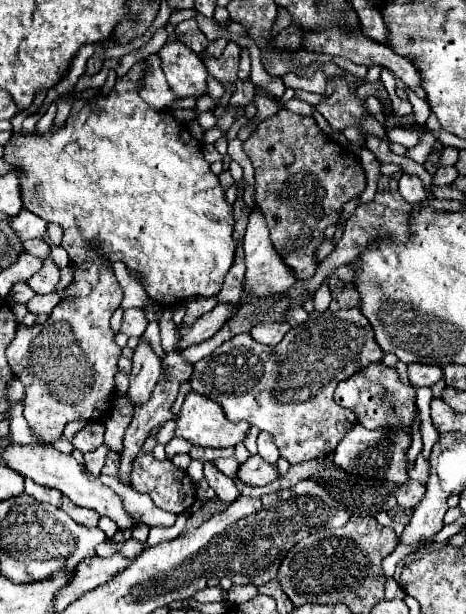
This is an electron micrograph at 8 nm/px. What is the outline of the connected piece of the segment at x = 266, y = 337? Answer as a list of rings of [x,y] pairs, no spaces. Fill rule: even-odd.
[[[265,321],[265,323],[257,323],[251,329],[251,337],[263,345],[277,345],[283,335],[289,331],[289,325],[285,321],[281,323],[273,323],[273,321]]]

